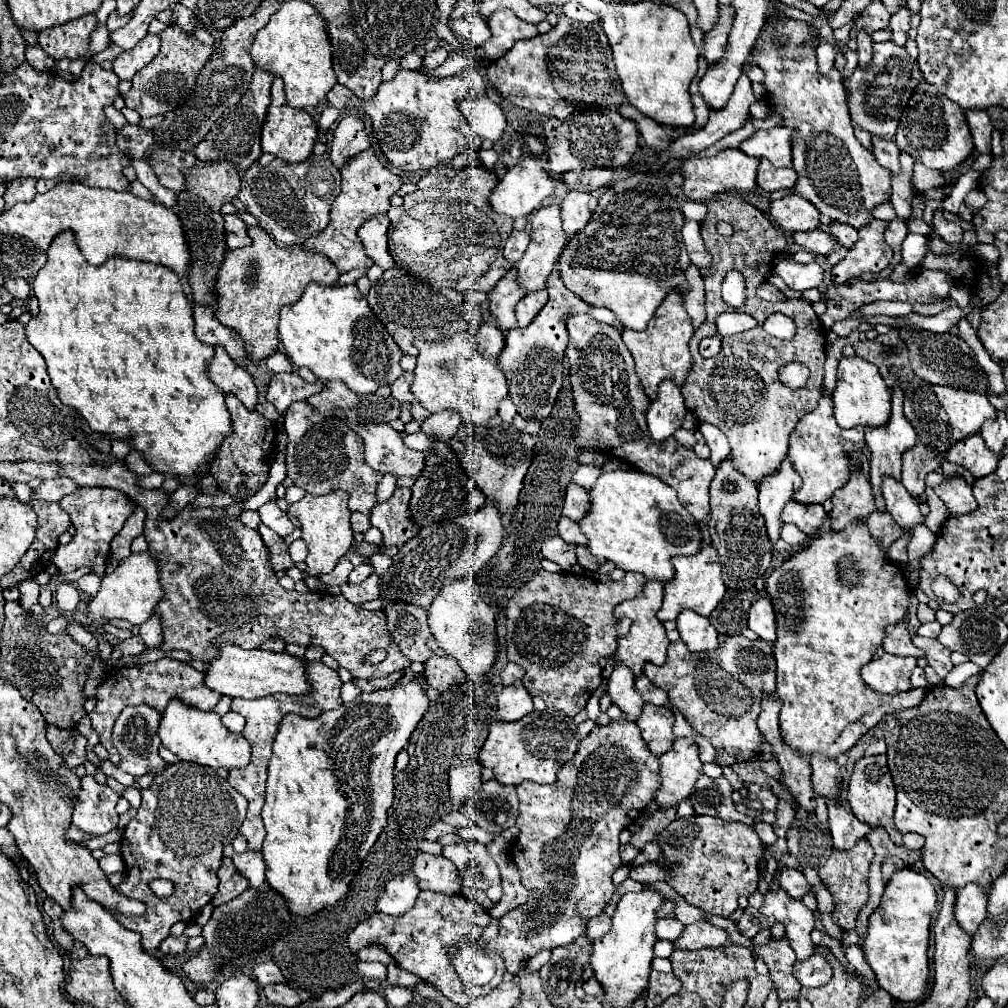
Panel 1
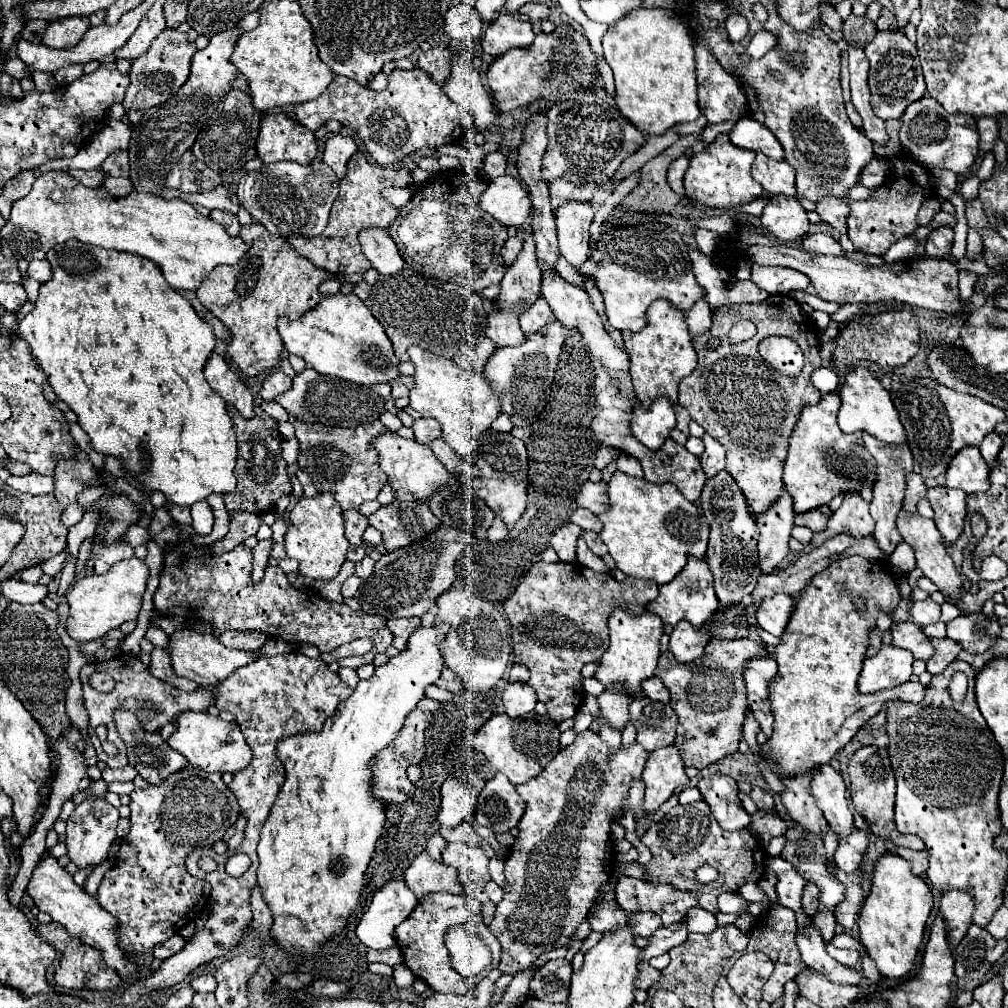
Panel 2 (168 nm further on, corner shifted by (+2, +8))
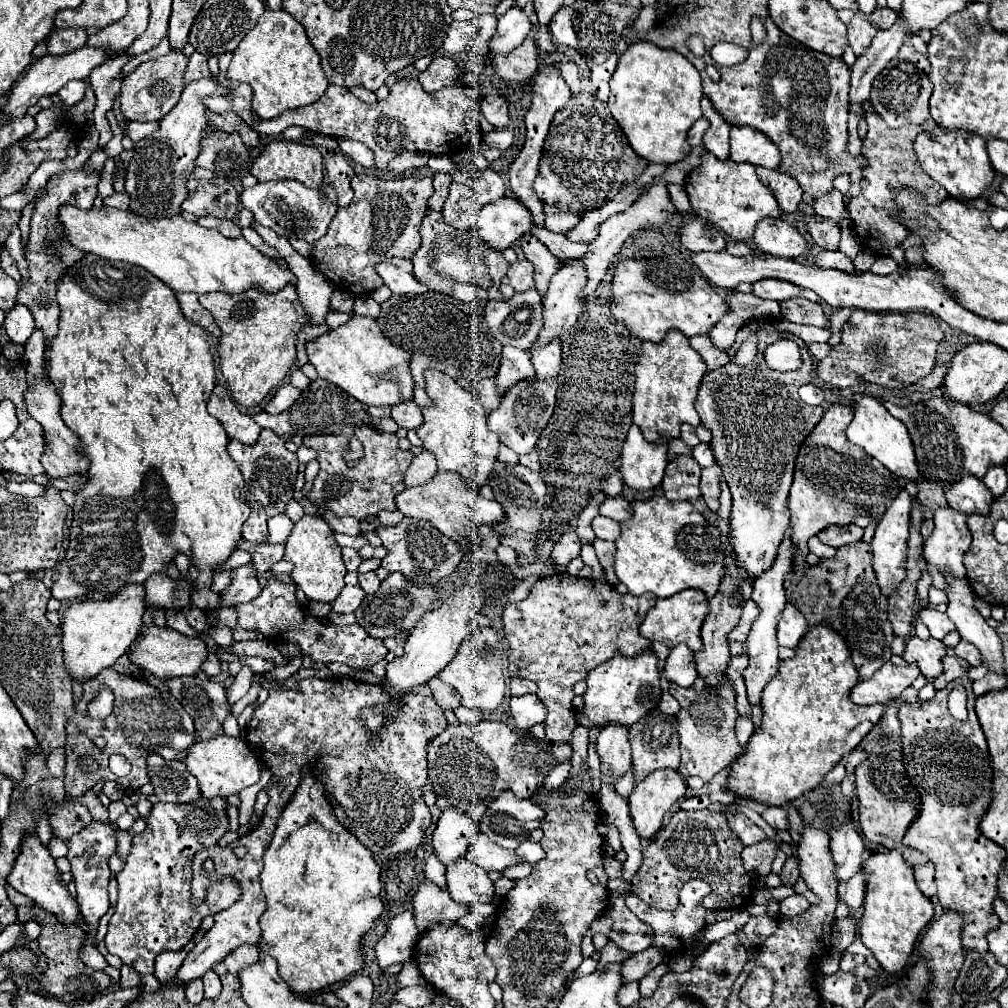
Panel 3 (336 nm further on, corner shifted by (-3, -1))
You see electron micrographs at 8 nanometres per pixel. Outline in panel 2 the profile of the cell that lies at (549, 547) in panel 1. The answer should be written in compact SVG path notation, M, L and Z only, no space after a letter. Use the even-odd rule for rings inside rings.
M567 523L561 529L557 529L557 533L551 537L551 547L563 563L575 563L577 561L575 543L577 543L579 533L581 533L581 529L577 525Z

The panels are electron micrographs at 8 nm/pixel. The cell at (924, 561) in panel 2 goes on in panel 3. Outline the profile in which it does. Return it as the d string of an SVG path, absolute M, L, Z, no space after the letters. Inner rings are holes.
M942 572L942 574L948 580L948 588L944 592L950 598L946 616L956 624L958 634L980 650L986 670L994 672L994 674L1004 674L1002 642L1000 642L998 634L994 632L994 628L990 628L986 624L986 620L974 608L976 596L972 594L968 580L950 580L950 576L946 576L946 572Z

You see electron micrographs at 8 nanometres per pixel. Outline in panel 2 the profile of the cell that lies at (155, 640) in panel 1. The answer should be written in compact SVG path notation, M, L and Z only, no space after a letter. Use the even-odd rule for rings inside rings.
M155 647L151 651L151 671L153 675L157 675L161 681L167 681L171 683L173 687L179 687L179 689L185 689L185 691L193 691L197 689L195 683L189 683L187 679L181 679L173 673L173 667L171 667L171 657L169 653L165 651L165 647Z

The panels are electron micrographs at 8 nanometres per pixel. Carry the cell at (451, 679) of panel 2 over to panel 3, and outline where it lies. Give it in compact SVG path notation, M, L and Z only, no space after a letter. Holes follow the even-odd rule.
M434 678L428 682L428 686L432 688L432 696L436 700L436 704L440 708L458 708L460 706L460 700L458 700L458 692L454 692L454 688L448 688L448 684L442 684L442 680Z

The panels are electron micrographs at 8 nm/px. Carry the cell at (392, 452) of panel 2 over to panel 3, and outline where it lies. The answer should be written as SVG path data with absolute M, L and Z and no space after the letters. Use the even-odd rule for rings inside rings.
M438 472L432 478L432 482L424 484L424 486L402 490L396 496L396 504L398 504L398 510L404 516L418 518L418 520L428 520L446 538L454 540L462 552L474 550L474 544L470 544L466 538L474 536L476 530L482 524L492 526L492 524L498 524L498 522L502 522L506 518L504 508L496 500L486 500L480 494L466 492L466 488L462 488L462 482L458 480L458 476L442 476L442 472Z

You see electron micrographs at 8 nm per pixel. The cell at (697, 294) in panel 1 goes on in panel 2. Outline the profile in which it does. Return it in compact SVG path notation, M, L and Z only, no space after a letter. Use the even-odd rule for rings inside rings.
M701 299L689 311L685 311L685 319L687 319L691 335L705 333L711 325L711 307L707 305L705 299Z

